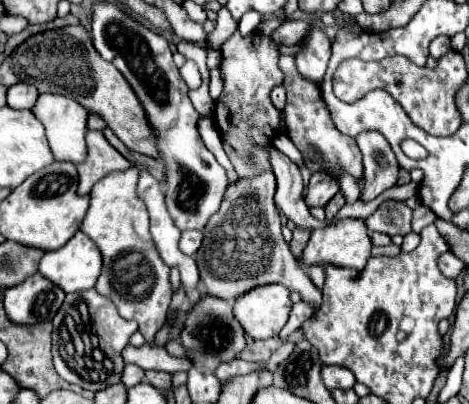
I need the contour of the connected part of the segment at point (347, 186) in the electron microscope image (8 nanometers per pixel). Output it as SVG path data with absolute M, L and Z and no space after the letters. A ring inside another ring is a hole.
M341 172L339 180L340 189L345 196L346 203L351 204L358 200L360 196L360 184L346 172Z

